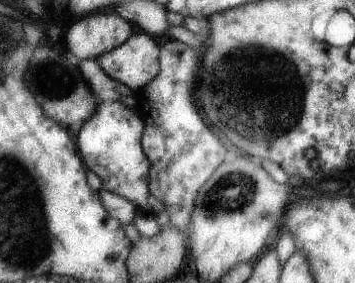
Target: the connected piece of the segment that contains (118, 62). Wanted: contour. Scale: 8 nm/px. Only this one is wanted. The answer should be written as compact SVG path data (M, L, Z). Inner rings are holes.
M148 32L135 33L122 45L106 52L97 59L103 67L103 71L114 79L125 83L135 91L144 89L160 73L161 63L159 57L161 54L160 39L151 36Z

